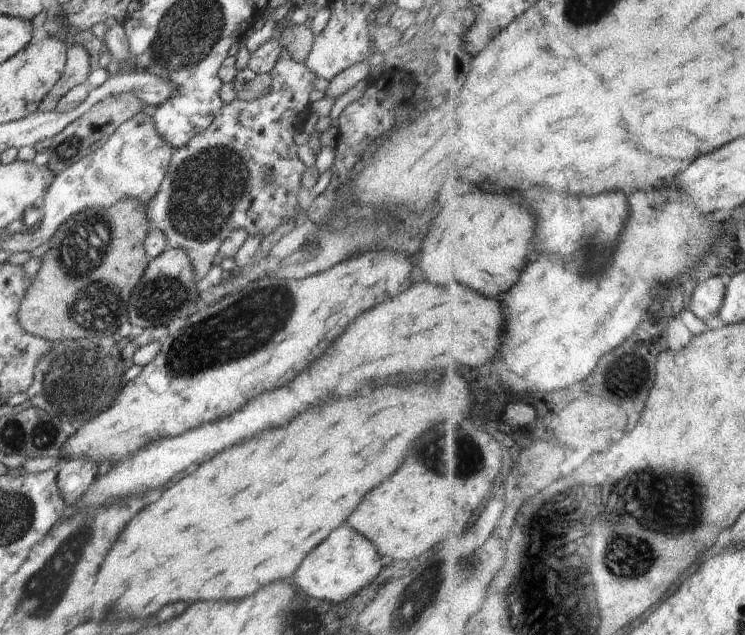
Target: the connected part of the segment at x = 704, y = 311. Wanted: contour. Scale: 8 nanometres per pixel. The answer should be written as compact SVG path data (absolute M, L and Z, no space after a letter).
M714 276L707 281L700 280L690 300L690 309L706 324L714 326L714 322L720 322L722 318L722 308L726 302L727 292L728 289L722 277Z

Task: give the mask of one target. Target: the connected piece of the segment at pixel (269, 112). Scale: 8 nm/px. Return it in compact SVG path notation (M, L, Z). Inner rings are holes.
M285 47L270 75L271 91L265 97L253 101L243 101L242 99L236 98L229 104L224 103L221 108L221 114L215 118L215 121L203 133L192 137L184 146L173 149L171 161L168 165L168 170L166 170L166 176L158 192L145 208L146 216L150 220L152 227L161 230L167 236L169 248L182 249L187 254L188 260L192 263L193 277L199 285L205 284L205 276L208 274L210 268L212 268L212 262L214 262L216 254L219 253L222 243L230 236L233 230L244 229L249 235L258 235L262 238L270 234L284 221L288 219L295 220L296 215L300 211L298 190L301 188L300 181L302 180L302 174L306 172L307 166L298 159L296 153L298 146L294 143L294 133L301 130L306 117L311 112L310 92L314 90L314 80L316 80L317 76L309 68L306 68L304 63L292 60L290 53Z

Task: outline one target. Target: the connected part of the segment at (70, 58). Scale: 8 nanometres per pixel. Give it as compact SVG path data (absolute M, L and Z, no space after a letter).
M69 46L64 70L54 88L40 101L37 110L42 112L54 111L60 98L71 88L88 83L90 72L91 62L87 50L82 47Z

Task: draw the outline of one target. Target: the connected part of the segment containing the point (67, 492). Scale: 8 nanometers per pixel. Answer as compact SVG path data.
M84 458L62 462L57 470L57 485L66 507L76 505L91 488L97 467L98 463Z

